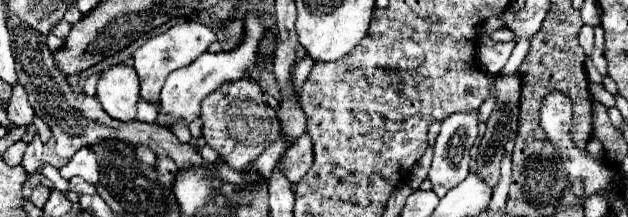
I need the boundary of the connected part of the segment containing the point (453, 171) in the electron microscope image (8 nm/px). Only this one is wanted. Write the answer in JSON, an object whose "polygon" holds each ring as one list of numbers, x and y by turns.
{"polygon":[[459,112,459,114,453,114,443,120,441,132,439,132,435,146,433,146,435,154,433,154,433,164,429,170,429,180,431,180,433,192,437,196,443,196,445,192,449,192,453,186,457,186,469,174,469,162,471,162,469,148,473,146,475,138,477,138,477,124,479,124,477,112,469,112,469,114]]}

